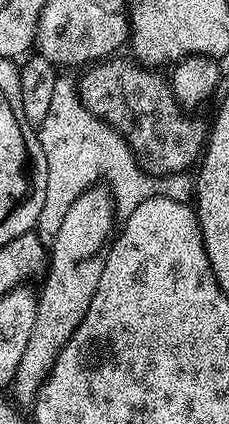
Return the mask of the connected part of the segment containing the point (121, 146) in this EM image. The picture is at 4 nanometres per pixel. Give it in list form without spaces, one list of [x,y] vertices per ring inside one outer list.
[[[57,76],[54,83],[54,99],[50,99],[50,112],[46,119],[38,127],[38,136],[42,143],[42,151],[46,155],[46,200],[42,202],[42,211],[36,220],[39,232],[45,238],[51,239],[56,236],[58,227],[62,227],[62,219],[66,219],[66,211],[70,211],[70,205],[88,189],[99,186],[104,176],[108,176],[107,188],[112,195],[112,201],[116,205],[117,214],[121,218],[129,217],[138,207],[138,203],[146,203],[151,197],[169,197],[178,203],[189,203],[194,197],[194,177],[191,172],[166,173],[153,176],[149,170],[137,161],[131,147],[129,147],[124,136],[113,126],[103,119],[95,117],[80,101],[75,80]]]

